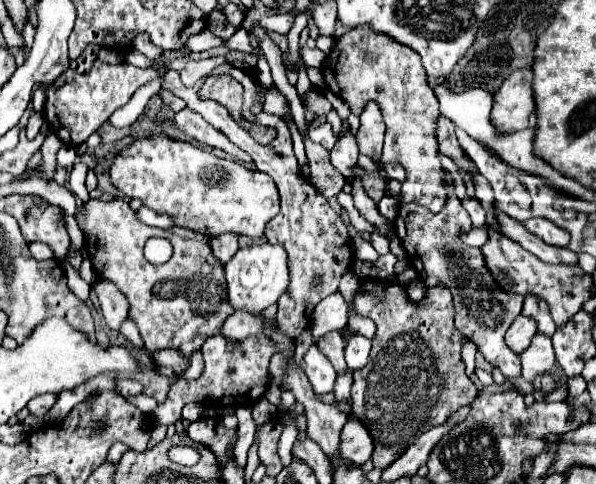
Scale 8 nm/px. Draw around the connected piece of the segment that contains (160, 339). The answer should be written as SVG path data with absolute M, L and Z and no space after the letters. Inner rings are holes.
M123 198L113 202L89 200L85 204L87 216L79 218L79 226L85 232L87 250L95 272L109 278L127 298L129 316L137 322L145 348L155 352L163 348L177 348L185 356L209 336L219 334L225 318L231 316L231 304L227 302L227 280L223 278L223 262L211 254L209 244L197 240L183 240L167 230L151 228L135 218L129 202ZM151 236L167 238L173 244L173 256L169 262L155 266L143 256L143 242Z

